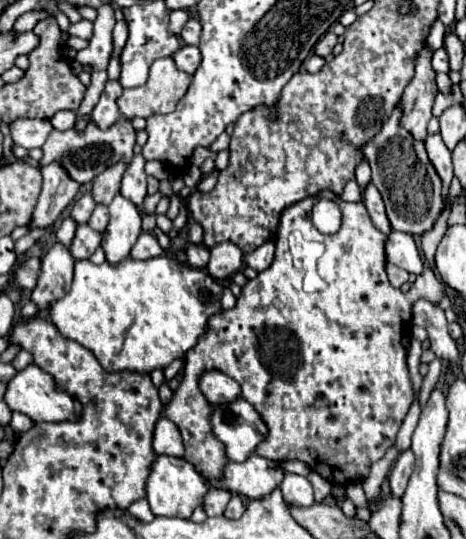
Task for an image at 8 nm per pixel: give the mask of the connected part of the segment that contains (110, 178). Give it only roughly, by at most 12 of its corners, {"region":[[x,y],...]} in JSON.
{"region":[[125,164],[107,168],[93,180],[95,204],[111,204]]}

